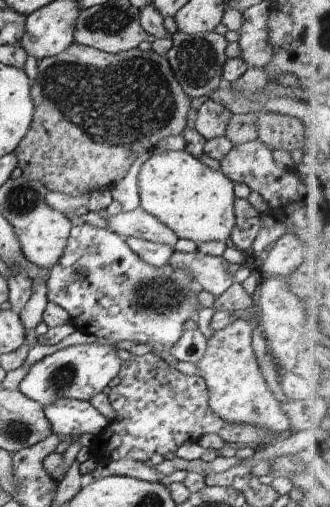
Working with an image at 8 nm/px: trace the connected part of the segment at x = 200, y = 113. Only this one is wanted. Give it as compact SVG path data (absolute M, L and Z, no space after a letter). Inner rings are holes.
M208 99L196 112L196 131L206 138L223 137L233 113L221 103Z

